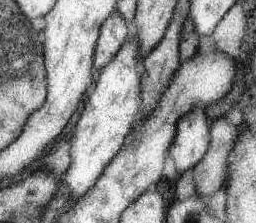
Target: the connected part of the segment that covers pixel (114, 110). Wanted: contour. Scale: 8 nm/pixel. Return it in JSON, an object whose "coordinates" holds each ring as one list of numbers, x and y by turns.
{"coordinates":[[131,33,129,39,118,51,116,58,108,66,101,68,94,92,86,97,84,112,74,126,70,140,70,165,60,175,60,181,70,192,70,200,80,199,101,178,110,160,120,152,135,127,138,114,138,100,141,82,144,78,143,57,140,56,138,38]]}

